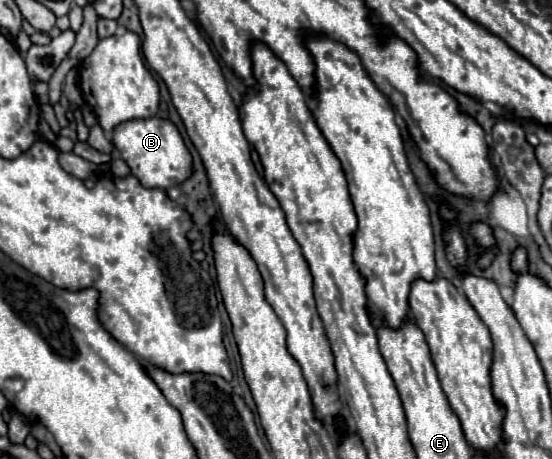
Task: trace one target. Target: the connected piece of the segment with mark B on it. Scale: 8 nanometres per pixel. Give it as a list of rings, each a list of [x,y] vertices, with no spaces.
[[[150,117],[150,119],[132,119],[126,123],[120,123],[114,129],[112,143],[120,151],[128,167],[132,169],[132,175],[140,179],[144,187],[170,189],[174,185],[180,185],[192,175],[192,157],[182,141],[180,131],[168,119]]]

